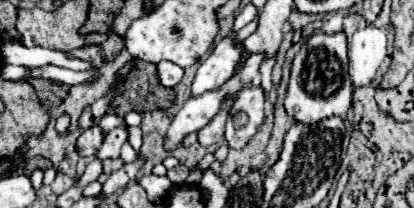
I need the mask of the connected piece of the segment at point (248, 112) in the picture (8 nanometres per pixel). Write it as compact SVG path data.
M247 86L237 94L225 128L225 138L229 144L241 144L243 148L251 140L251 136L263 124L265 118L263 104L265 104L265 96L261 88Z

